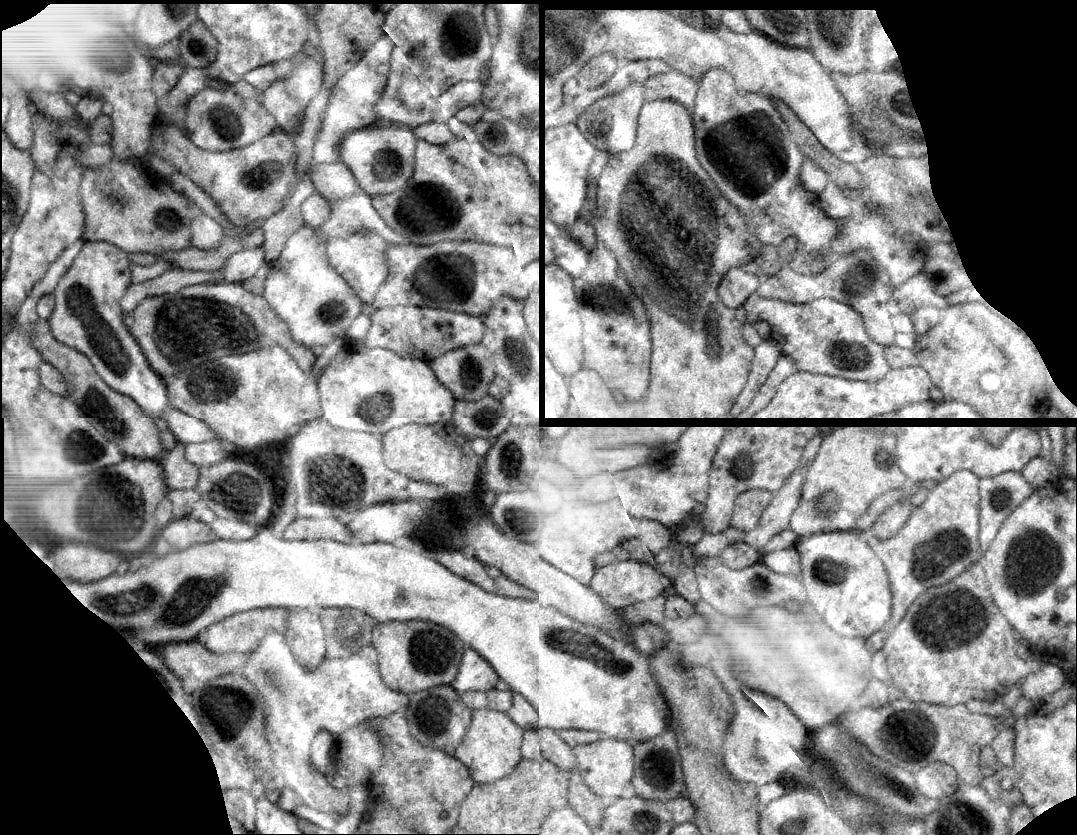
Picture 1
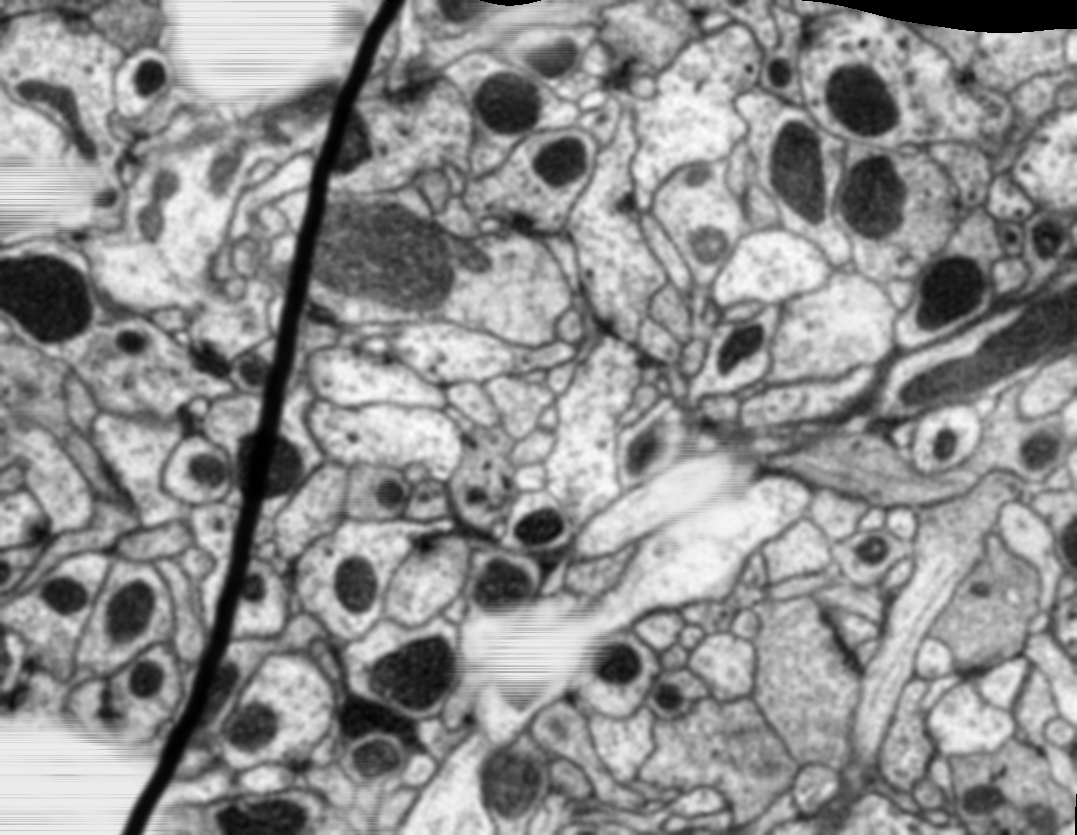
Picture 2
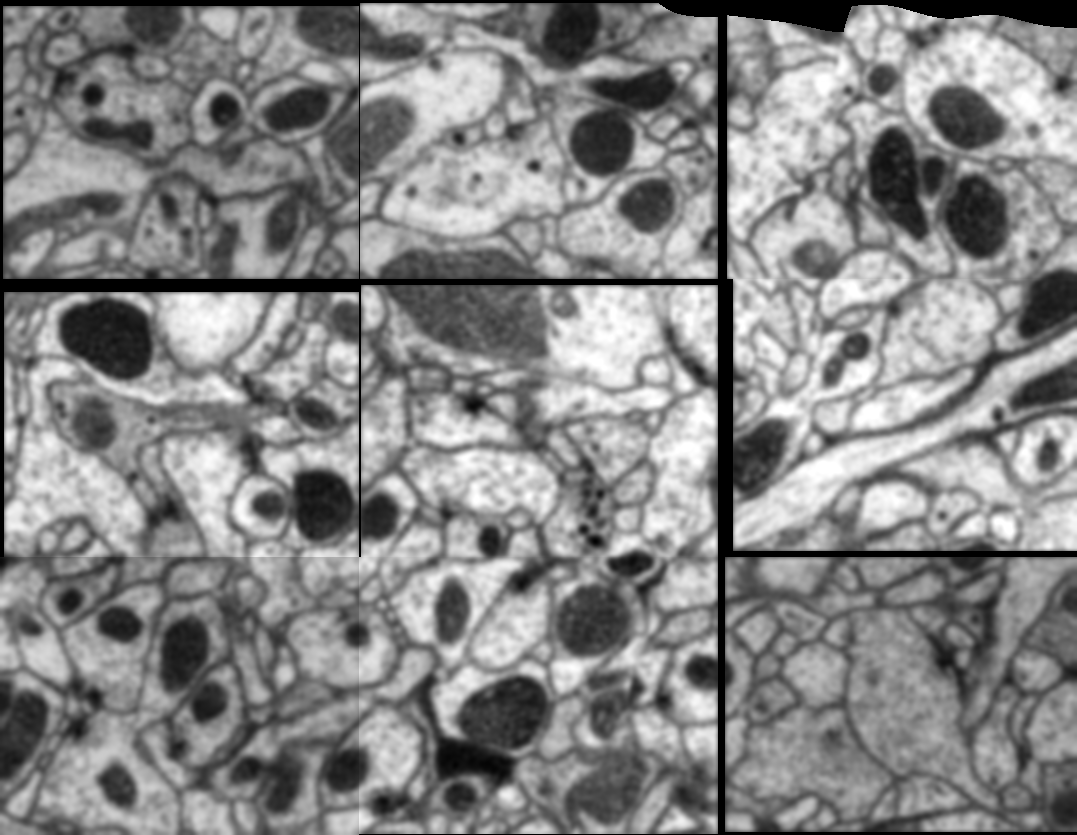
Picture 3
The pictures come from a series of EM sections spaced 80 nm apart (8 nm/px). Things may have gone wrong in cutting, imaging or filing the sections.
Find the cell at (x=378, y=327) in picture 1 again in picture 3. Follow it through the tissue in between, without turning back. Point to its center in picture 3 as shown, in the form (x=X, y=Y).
(x=421, y=549)

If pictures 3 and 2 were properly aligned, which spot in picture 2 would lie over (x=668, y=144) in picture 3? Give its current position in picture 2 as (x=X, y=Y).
(x=578, y=104)

